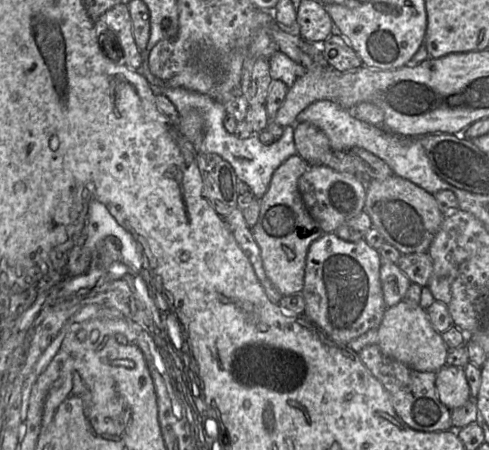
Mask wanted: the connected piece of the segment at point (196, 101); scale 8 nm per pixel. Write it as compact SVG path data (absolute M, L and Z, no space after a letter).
M165 87L155 89L164 94L175 105L180 116L195 109L204 120L204 138L197 151L215 153L228 161L233 167L239 180L250 186L257 199L261 199L266 193L274 171L289 157L297 153L294 142L294 126L284 127L282 136L270 145L263 144L258 134L252 134L247 139L240 139L234 133L229 133L224 127L226 108L224 103L215 101L208 95L187 90L183 87Z

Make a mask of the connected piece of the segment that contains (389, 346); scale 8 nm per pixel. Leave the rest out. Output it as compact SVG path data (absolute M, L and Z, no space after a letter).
M405 301L387 308L378 326L378 346L381 352L398 362L420 372L437 373L446 365L448 347L442 334L437 332L428 318L427 310Z

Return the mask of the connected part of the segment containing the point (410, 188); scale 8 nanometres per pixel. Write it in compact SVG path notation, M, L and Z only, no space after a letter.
M396 174L385 179L368 179L365 187L364 211L369 215L372 227L379 231L386 243L395 247L402 255L428 252L444 219L436 198Z

